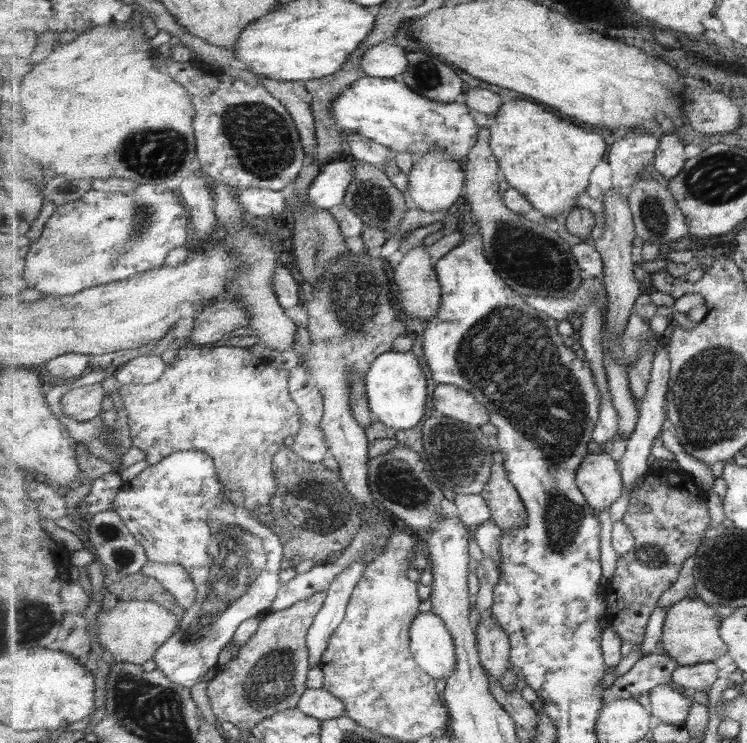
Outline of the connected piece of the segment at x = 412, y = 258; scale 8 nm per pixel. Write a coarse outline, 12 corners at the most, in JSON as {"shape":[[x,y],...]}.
{"shape":[[422,244],[392,272],[398,307],[426,324],[441,305],[437,259]]}

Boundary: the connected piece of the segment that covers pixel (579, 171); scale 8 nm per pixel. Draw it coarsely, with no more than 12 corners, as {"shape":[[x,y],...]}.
{"shape":[[529,100],[489,120],[503,180],[566,216],[609,148]]}

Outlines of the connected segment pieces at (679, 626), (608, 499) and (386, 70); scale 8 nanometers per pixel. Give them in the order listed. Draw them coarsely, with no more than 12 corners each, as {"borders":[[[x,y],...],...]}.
{"borders":[[[691,596],[666,612],[661,641],[683,666],[728,653],[723,617]],[[588,453],[577,484],[597,513],[615,504],[624,478],[610,453]],[[383,41],[363,51],[369,77],[400,79],[409,67],[402,46]]]}

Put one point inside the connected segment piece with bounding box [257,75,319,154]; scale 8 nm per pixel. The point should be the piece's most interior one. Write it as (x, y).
(292, 94)

